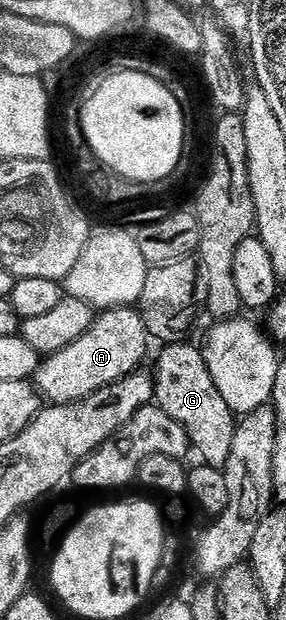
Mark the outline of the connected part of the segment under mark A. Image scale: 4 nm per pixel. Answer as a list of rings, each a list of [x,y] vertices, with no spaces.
[[[105,309],[96,319],[96,323],[89,328],[86,336],[78,336],[74,344],[62,348],[62,352],[45,357],[34,375],[34,385],[41,395],[49,403],[61,406],[67,402],[77,402],[118,380],[122,380],[127,374],[134,374],[141,369],[144,357],[148,354],[148,342],[150,335],[144,317],[140,315],[139,309]]]

